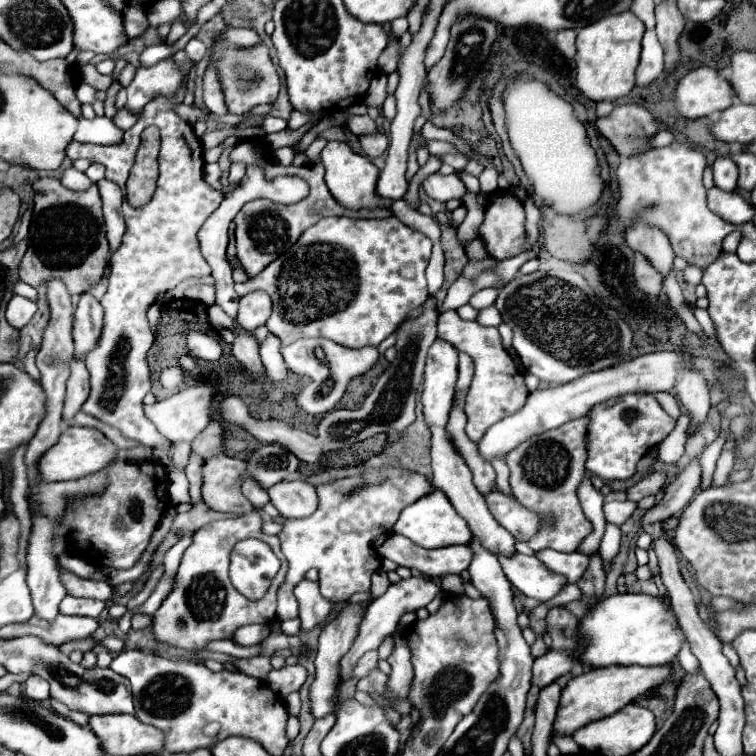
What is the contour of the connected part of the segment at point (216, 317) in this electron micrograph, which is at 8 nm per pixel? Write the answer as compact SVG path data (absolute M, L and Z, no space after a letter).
M213 305L208 309L208 318L210 323L215 326L219 325L223 328L233 331L234 321L218 305Z

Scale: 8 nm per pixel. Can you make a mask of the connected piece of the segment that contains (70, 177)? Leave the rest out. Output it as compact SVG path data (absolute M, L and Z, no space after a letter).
M71 166L71 168L67 168L67 170L63 172L61 184L67 186L67 188L71 188L71 190L87 190L87 188L91 186L91 180L89 180L83 172L79 172L79 170L75 170L75 168Z

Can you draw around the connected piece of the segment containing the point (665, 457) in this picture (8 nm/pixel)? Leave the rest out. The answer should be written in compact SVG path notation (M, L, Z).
M683 412L681 418L679 418L679 422L677 422L677 426L675 426L675 430L671 432L671 436L665 438L657 446L657 450L659 450L659 458L657 460L659 462L663 462L663 464L675 464L683 456L685 442L687 442L687 424L689 424L689 418Z

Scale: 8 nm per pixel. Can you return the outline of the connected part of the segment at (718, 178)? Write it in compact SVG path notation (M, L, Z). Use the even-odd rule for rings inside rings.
M717 158L713 162L713 180L715 186L721 190L735 190L737 188L737 168L731 158Z

